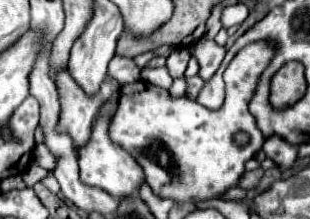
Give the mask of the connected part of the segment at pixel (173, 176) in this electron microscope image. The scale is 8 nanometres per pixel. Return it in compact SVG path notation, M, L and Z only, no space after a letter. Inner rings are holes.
M268 41L252 43L236 54L223 74L226 97L222 107L218 109L220 113L214 113L186 97L172 99L166 89L150 85L146 81L122 85L118 113L110 121L110 139L122 149L126 149L140 163L140 167L146 173L146 183L152 187L156 195L172 197L178 203L188 203L194 199L218 199L226 189L238 185L238 179L244 173L244 163L250 160L250 157L255 157L265 141L262 131L256 127L254 115L251 115L247 106L254 95L258 77L270 63L272 55L274 49L268 45ZM244 129L250 135L250 145L238 147L232 137L236 131L244 131Z

